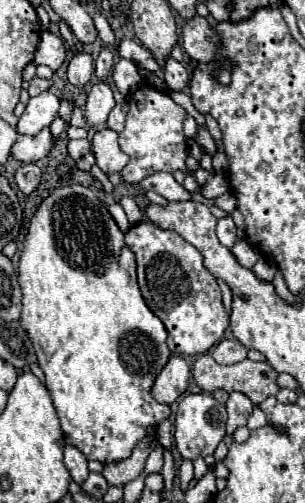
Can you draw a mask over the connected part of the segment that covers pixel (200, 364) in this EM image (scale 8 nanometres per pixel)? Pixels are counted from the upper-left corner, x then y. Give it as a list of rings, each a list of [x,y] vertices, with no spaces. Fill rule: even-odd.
[[[202,354],[198,356],[198,360],[194,362],[192,366],[192,374],[194,374],[194,380],[196,384],[212,394],[214,390],[222,388],[226,390],[228,394],[230,392],[242,392],[246,394],[254,404],[260,404],[264,402],[264,398],[268,396],[276,396],[280,386],[276,384],[276,378],[278,378],[278,372],[268,364],[268,362],[252,362],[252,360],[242,360],[238,364],[232,364],[232,366],[222,366],[222,364],[216,364],[216,360],[210,356],[210,354]]]

